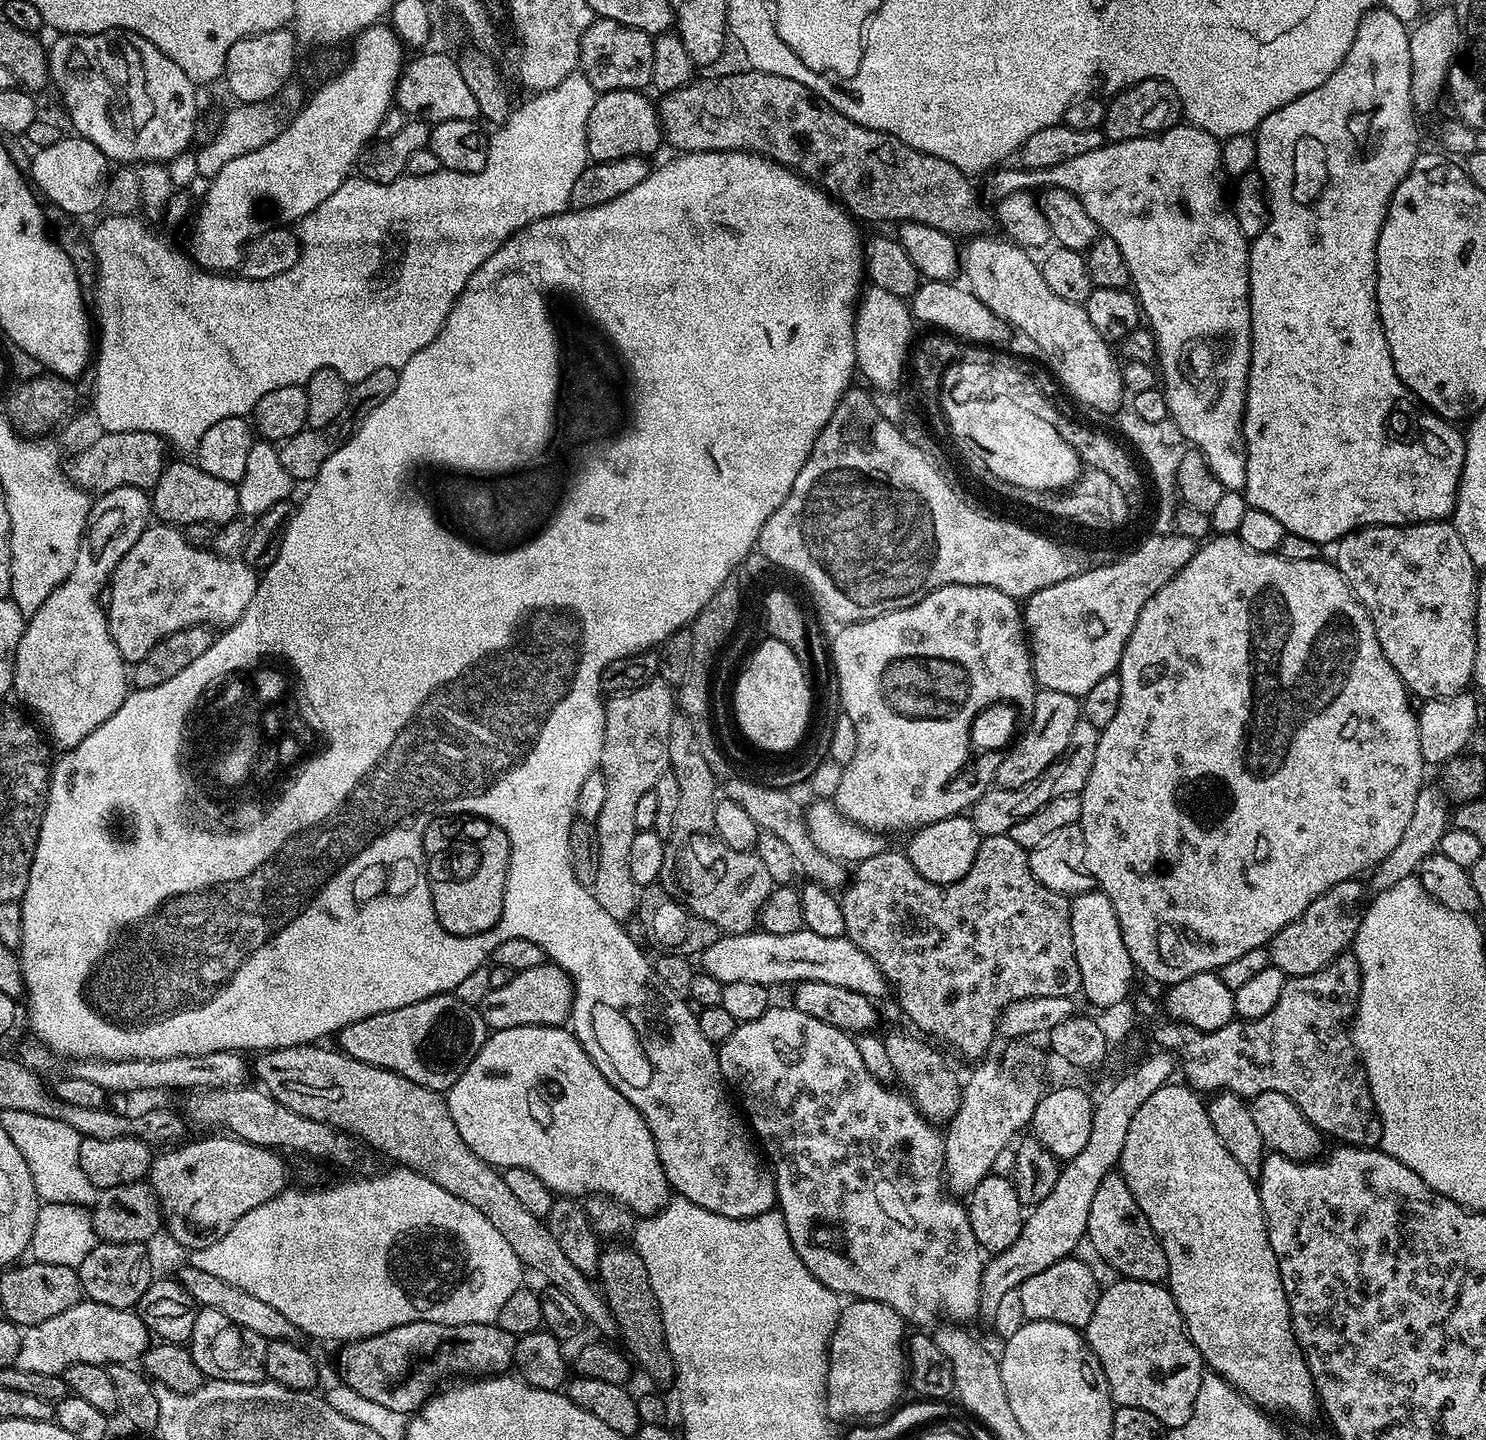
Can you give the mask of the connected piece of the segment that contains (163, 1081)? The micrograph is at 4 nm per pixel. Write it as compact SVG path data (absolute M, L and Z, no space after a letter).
M218 1050L210 1054L182 1054L178 1058L132 1058L130 1060L75 1059L70 1074L102 1086L106 1094L114 1092L156 1092L159 1088L203 1090L205 1088L242 1088L250 1080L250 1064L238 1052Z

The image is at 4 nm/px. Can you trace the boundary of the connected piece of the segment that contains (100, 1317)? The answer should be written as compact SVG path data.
M85 1298L70 1306L70 1310L62 1310L62 1314L55 1318L46 1318L46 1322L23 1329L22 1346L18 1346L15 1367L58 1376L80 1362L105 1366L132 1364L139 1361L149 1347L149 1330L135 1311L102 1306Z

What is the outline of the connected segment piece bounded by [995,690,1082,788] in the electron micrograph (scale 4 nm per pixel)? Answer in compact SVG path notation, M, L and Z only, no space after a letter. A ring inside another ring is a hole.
M1062 690L1037 691L1030 709L1032 721L1028 729L1019 733L1018 739L1003 753L997 768L995 783L1001 788L1021 788L1039 778L1066 750L1074 726L1082 718L1082 704L1077 697L1062 694Z

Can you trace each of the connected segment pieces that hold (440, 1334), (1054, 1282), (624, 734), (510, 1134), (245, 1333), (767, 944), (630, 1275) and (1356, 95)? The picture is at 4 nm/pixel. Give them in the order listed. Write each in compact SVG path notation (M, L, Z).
M406 1322L402 1326L394 1326L382 1334L374 1334L370 1338L347 1341L341 1347L344 1349L340 1352L339 1379L346 1386L350 1386L350 1390L358 1390L358 1394L366 1394L366 1398L370 1398L382 1406L387 1406L389 1410L412 1414L428 1401L428 1397L433 1395L437 1386L451 1381L453 1378L483 1378L507 1373L513 1367L512 1359L516 1342L517 1337L511 1336L496 1323Z
M1076 1259L1054 1262L1054 1266L1046 1266L1046 1270L1033 1274L1031 1278L1026 1278L1020 1283L1018 1291L1025 1321L1045 1320L1077 1330L1087 1329L1090 1314L1094 1314L1094 1306L1098 1306L1102 1284L1096 1281L1090 1265Z
M654 679L642 685L633 692L622 692L611 697L604 710L604 753L600 759L599 771L606 778L606 803L602 805L602 814L594 822L596 837L598 838L598 866L591 877L590 891L593 898L610 914L610 918L621 922L635 917L638 912L638 889L634 878L630 878L630 846L634 842L637 826L634 813L638 810L638 802L642 794L653 791L662 778L662 774L669 771L670 765L670 730L674 715L674 688L665 680Z
M518 1026L517 1028L495 1029L482 1046L482 1050L478 1050L478 1054L472 1059L470 1066L466 1066L466 1070L458 1078L458 1082L454 1082L454 1086L448 1089L446 1099L450 1118L454 1118L454 1126L458 1126L458 1134L462 1134L462 1142L466 1142L466 1146L470 1146L470 1150L474 1150L474 1154L478 1154L478 1158L482 1158L497 1170L505 1168L530 1170L534 1174L538 1174L538 1178L542 1178L544 1185L560 1198L586 1198L586 1190L590 1190L588 1178L596 1178L598 1182L620 1180L622 1194L610 1194L607 1199L614 1200L617 1204L623 1204L629 1212L640 1218L654 1216L670 1200L670 1185L662 1170L662 1162L656 1153L656 1143L646 1122L630 1101L617 1088L610 1086L610 1082L606 1082L606 1078L600 1073L598 1066L594 1066L590 1054L586 1054L586 1050L567 1027Z
M200 1308L197 1311L190 1351L194 1362L198 1362L198 1370L202 1370L202 1374L208 1380L259 1384L265 1379L266 1342L261 1336L254 1334L254 1330L246 1330L230 1322L226 1314L213 1308Z
M806 927L799 928L794 934L770 934L763 930L722 934L716 939L714 946L706 946L706 950L699 953L698 964L703 971L718 978L722 985L730 982L758 982L765 986L795 986L802 982L830 982L830 986L846 986L846 990L854 990L869 998L877 998L876 996L884 996L890 992L889 982L878 970L876 963L862 949L854 946L854 942L847 936L822 938L822 934L814 934Z
M605 1247L600 1254L598 1284L604 1299L608 1301L612 1317L616 1319L618 1336L624 1339L623 1347L627 1355L636 1364L640 1363L641 1370L654 1383L671 1385L676 1379L676 1370L667 1342L664 1340L663 1318L650 1278L647 1276L646 1264L642 1262L635 1247Z
M1377 6L1371 8L1362 18L1362 22L1358 26L1358 34L1354 36L1354 42L1350 46L1350 54L1346 54L1342 66L1338 66L1338 70L1334 70L1334 74L1330 74L1330 78L1326 82L1322 82L1322 86L1318 86L1318 90L1310 90L1310 94L1302 94L1302 98L1294 98L1294 102L1274 110L1262 121L1254 133L1256 141L1255 171L1259 172L1262 179L1264 179L1264 191L1268 194L1268 225L1266 230L1262 230L1262 234L1257 240L1251 241L1248 249L1248 301L1250 302L1250 314L1252 315L1252 357L1248 367L1248 389L1244 398L1242 419L1244 445L1246 446L1246 482L1242 489L1242 495L1248 507L1266 510L1266 514L1270 514L1270 518L1278 518L1278 522L1282 522L1285 533L1293 532L1298 534L1298 538L1310 538L1310 542L1321 546L1335 545L1337 540L1341 540L1343 536L1350 534L1354 529L1366 528L1370 524L1425 524L1431 520L1447 521L1456 510L1456 492L1460 489L1460 475L1464 465L1465 437L1462 435L1461 429L1460 432L1456 429L1459 427L1455 423L1445 420L1443 416L1436 415L1431 408L1425 408L1418 397L1398 378L1398 374L1394 370L1390 346L1386 342L1386 334L1380 321L1378 302L1376 301L1378 234L1382 234L1382 226L1386 222L1386 214L1394 190L1398 190L1402 178L1406 178L1406 174L1410 174L1416 157L1421 155L1422 152L1422 147L1420 148L1420 128L1416 125L1415 115L1417 116L1412 103L1412 59L1410 58L1409 25L1403 24L1398 18L1394 18L1394 14L1390 14L1388 7Z

